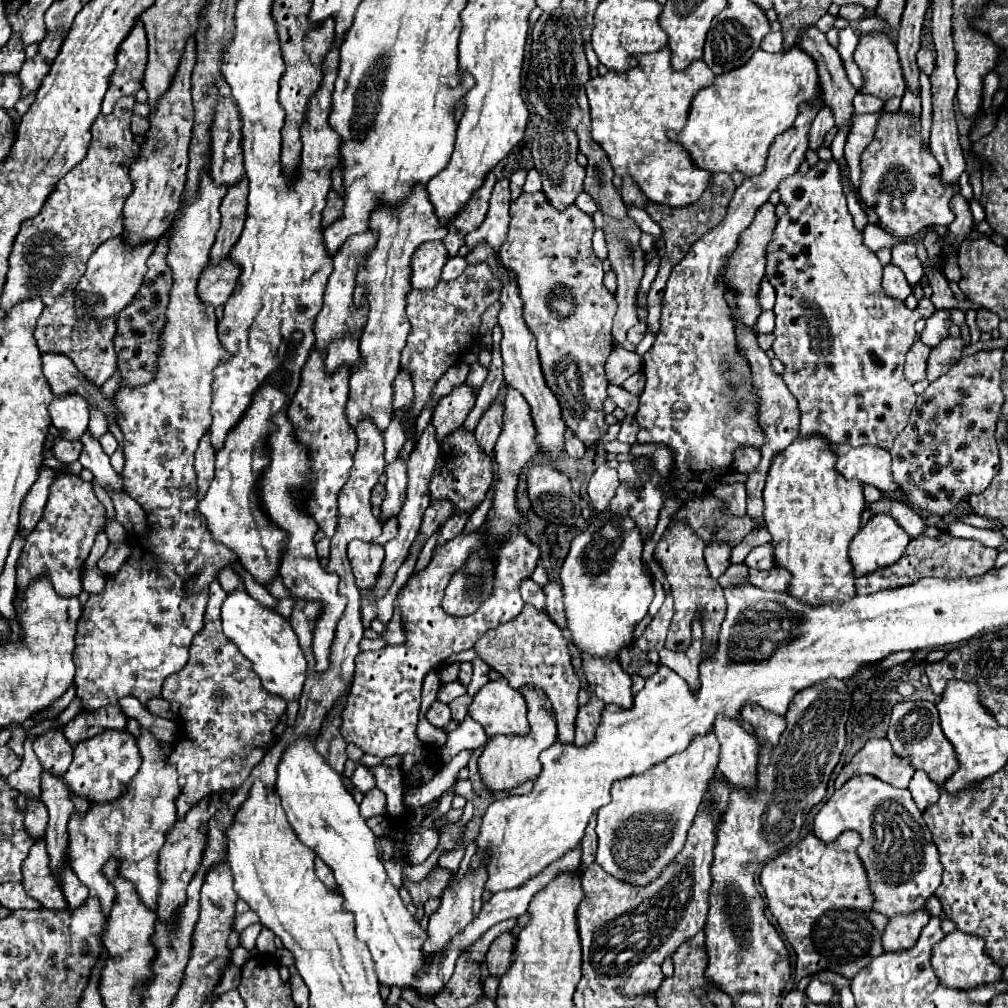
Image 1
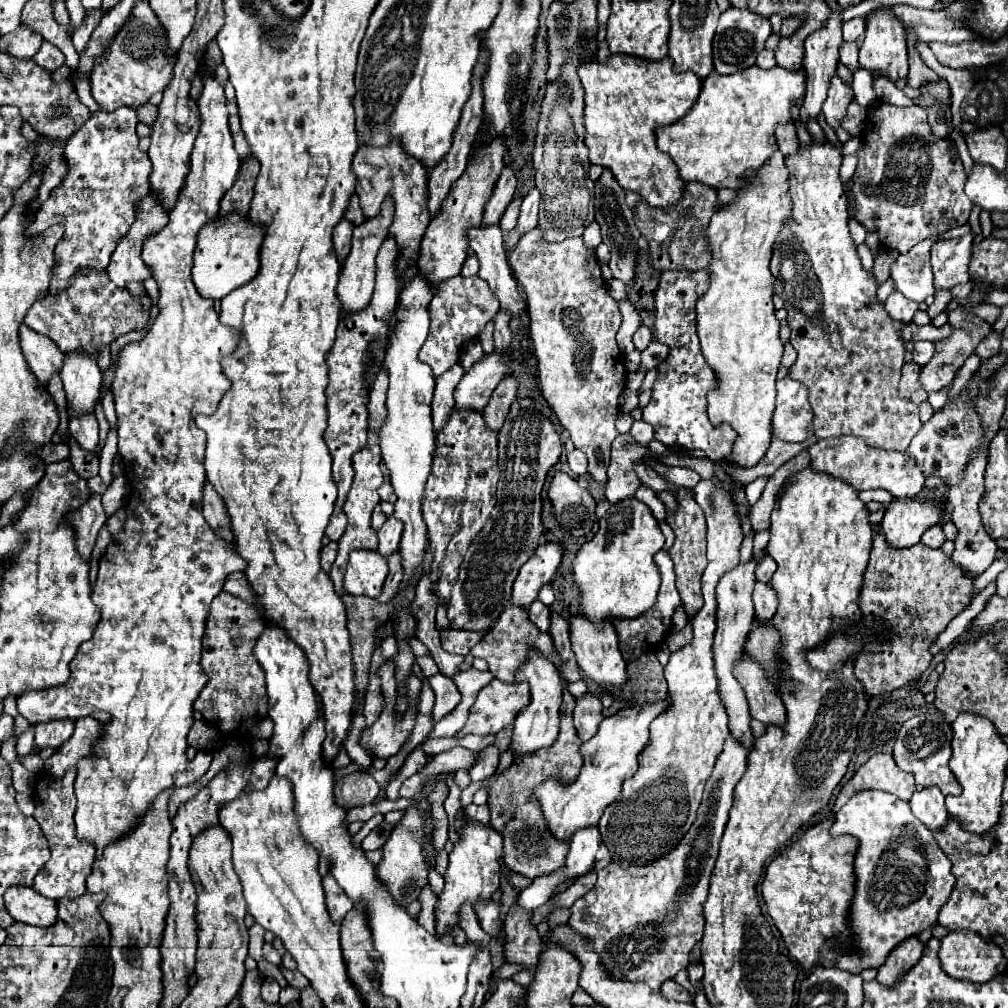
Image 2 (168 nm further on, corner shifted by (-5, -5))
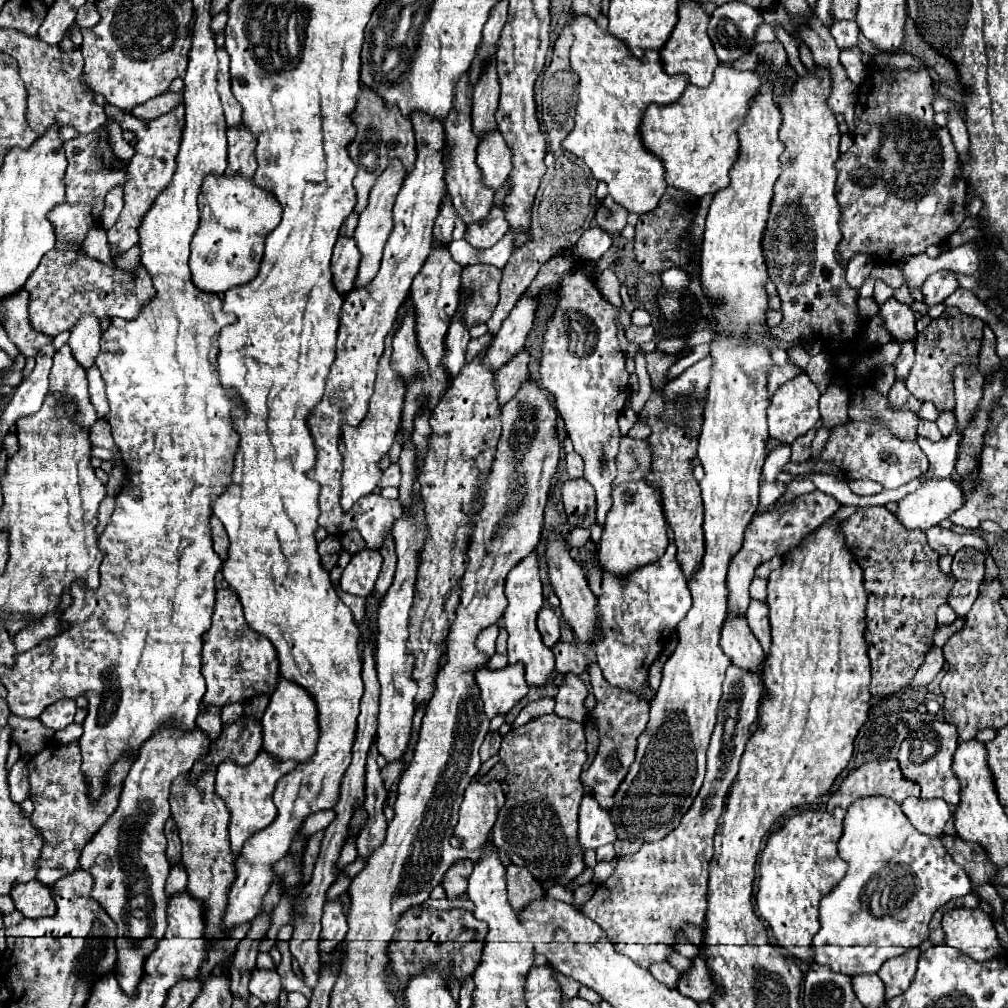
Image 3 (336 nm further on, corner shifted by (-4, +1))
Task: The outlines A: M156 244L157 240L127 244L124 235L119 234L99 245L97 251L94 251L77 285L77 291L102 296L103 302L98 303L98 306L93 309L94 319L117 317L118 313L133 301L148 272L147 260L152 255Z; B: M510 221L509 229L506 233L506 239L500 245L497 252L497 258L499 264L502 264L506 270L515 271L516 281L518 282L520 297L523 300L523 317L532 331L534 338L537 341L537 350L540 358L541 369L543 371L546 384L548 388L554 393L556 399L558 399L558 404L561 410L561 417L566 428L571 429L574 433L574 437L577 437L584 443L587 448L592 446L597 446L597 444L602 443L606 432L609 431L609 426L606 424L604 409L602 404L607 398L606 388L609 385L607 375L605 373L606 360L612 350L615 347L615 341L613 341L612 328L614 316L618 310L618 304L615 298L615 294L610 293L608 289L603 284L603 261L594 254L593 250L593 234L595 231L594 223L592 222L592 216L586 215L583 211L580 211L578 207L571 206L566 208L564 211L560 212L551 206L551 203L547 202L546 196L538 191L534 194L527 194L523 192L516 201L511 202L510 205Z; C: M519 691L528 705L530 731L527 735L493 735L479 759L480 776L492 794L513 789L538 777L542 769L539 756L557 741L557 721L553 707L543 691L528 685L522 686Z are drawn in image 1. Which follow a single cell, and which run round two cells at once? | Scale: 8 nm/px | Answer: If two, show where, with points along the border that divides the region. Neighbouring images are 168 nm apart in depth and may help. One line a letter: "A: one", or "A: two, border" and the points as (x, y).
A: one
B: one
C: one

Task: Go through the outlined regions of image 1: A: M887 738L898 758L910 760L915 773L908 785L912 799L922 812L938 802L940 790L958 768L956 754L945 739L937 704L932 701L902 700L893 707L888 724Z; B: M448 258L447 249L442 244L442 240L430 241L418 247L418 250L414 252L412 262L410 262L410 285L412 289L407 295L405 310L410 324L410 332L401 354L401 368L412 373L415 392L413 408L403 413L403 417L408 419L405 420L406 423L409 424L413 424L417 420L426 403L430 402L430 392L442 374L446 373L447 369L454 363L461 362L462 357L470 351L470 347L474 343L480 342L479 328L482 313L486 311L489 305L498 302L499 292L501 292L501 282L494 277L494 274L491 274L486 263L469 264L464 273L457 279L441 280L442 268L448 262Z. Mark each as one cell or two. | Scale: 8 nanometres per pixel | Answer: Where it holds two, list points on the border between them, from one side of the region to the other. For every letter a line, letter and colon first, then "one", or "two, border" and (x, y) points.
A: two, border (915, 770), (923, 770), (941, 787)
B: two, border (441, 280), (436, 286), (429, 289), (412, 289)

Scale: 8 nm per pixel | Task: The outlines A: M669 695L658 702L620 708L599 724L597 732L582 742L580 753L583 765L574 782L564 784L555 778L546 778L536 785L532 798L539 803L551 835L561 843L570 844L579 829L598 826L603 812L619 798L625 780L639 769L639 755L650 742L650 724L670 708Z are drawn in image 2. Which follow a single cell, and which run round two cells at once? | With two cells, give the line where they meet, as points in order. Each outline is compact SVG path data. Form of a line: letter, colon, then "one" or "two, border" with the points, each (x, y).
A: one

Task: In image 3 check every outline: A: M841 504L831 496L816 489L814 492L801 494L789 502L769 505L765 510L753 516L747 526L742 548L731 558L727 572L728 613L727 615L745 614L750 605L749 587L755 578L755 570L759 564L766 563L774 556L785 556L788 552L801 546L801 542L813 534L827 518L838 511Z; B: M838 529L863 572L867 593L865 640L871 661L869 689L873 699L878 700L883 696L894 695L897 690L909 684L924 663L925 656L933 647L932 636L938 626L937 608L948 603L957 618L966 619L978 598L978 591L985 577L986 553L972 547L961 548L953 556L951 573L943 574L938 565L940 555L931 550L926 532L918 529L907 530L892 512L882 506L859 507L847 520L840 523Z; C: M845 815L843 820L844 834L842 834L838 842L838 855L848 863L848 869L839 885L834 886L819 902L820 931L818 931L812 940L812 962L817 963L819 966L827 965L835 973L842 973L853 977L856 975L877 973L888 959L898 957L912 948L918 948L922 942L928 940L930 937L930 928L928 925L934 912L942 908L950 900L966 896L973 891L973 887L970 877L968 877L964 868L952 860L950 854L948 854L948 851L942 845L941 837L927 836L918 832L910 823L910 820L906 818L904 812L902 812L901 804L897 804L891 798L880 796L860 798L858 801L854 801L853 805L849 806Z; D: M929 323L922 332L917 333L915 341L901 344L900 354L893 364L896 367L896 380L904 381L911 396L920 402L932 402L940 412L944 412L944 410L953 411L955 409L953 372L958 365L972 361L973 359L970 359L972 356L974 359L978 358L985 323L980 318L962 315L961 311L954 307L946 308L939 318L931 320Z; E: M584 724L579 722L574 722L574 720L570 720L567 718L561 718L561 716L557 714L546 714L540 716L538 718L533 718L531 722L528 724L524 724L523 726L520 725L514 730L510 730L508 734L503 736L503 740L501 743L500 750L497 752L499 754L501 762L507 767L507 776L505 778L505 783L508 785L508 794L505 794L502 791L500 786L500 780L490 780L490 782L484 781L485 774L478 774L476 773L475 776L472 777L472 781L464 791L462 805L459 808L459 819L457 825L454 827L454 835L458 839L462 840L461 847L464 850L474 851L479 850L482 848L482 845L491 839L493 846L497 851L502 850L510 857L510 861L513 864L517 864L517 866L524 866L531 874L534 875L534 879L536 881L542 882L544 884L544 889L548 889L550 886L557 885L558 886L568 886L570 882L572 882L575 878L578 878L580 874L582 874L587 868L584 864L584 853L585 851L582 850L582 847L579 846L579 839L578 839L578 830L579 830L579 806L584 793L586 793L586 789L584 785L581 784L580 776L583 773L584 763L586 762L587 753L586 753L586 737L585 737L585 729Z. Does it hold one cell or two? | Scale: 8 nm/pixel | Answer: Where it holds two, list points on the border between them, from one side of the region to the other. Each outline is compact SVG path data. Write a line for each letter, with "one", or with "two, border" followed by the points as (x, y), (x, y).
A: one
B: two, border (951, 572), (953, 585), (946, 597), (947, 602)
C: one
D: two, border (914, 341), (914, 360), (904, 381)
E: two, border (505, 794), (504, 802), (499, 808), (495, 822), (491, 827), (490, 837)

